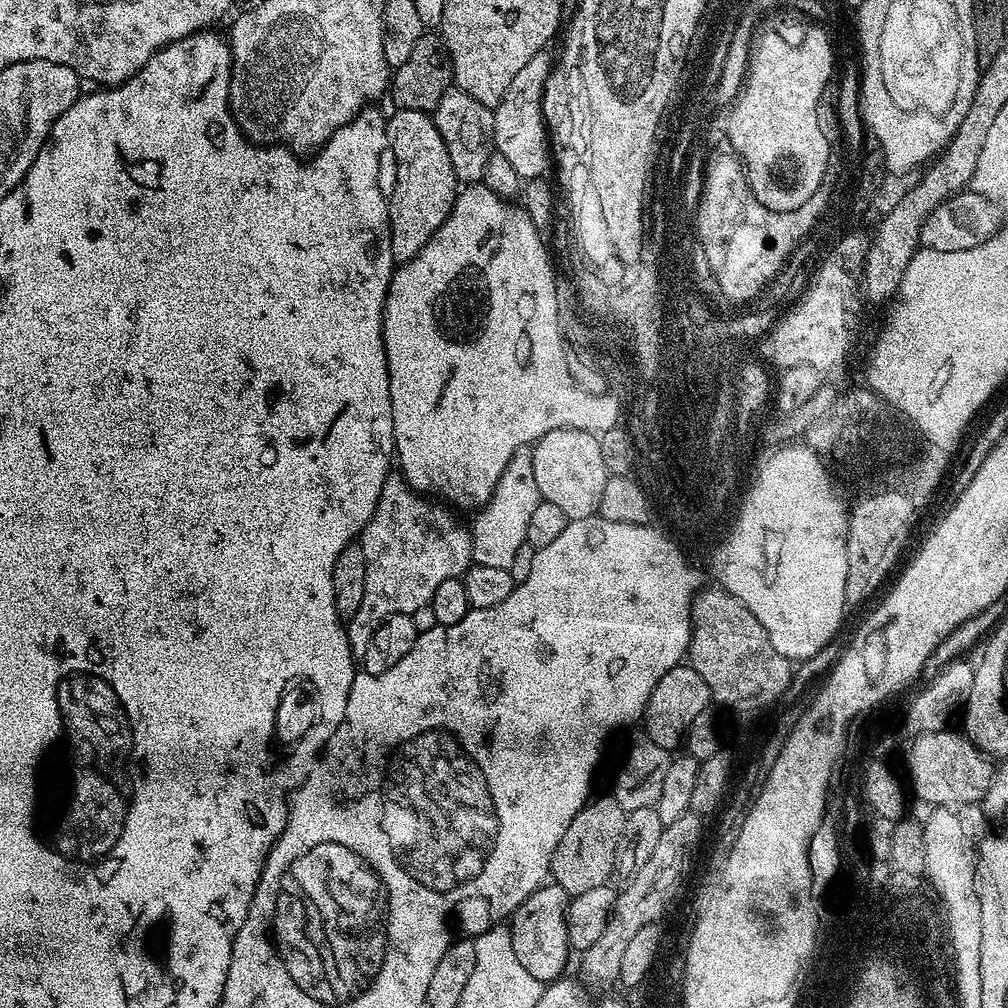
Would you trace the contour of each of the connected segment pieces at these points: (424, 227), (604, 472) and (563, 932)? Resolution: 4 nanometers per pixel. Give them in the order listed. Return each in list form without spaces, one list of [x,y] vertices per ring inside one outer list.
[[[405,108],[393,113],[386,120],[386,148],[397,160],[392,196],[390,192],[387,197],[388,237],[393,261],[403,262],[412,260],[448,217],[458,195],[458,181],[450,154],[446,154],[446,142],[438,134],[431,115]]]
[[[573,428],[550,430],[540,440],[535,441],[531,454],[534,466],[534,482],[538,482],[541,500],[554,502],[554,506],[559,506],[562,514],[566,514],[569,521],[585,520],[587,516],[595,516],[599,513],[602,494],[606,490],[606,482],[610,473],[606,468],[606,463],[602,460],[600,441],[593,433]]]
[[[548,882],[531,892],[510,917],[510,942],[514,946],[514,955],[518,957],[518,962],[522,962],[525,970],[534,974],[534,978],[538,978],[541,982],[555,982],[565,975],[564,967],[567,966],[568,955],[570,955],[568,947],[569,899],[568,892],[562,890],[562,886],[558,886],[555,882]]]

